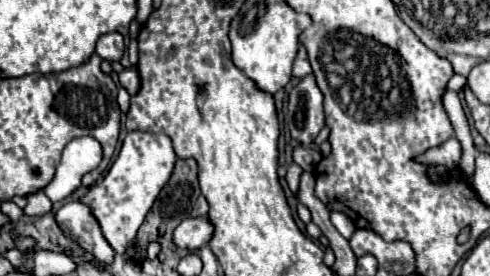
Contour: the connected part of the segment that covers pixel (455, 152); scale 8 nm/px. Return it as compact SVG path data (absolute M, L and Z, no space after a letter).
M452 137L442 145L428 149L426 153L416 157L416 161L426 163L427 165L444 165L448 171L451 171L457 167L461 156L461 144L456 137Z

